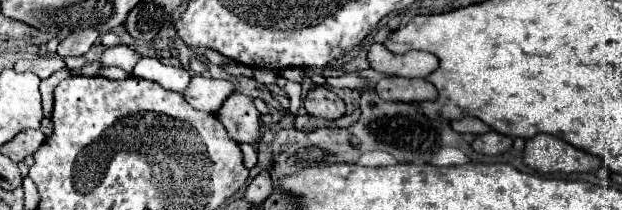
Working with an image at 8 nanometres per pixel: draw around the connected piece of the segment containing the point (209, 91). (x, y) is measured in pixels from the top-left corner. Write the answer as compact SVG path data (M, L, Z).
M194 75L184 99L200 111L208 111L208 113L216 113L216 109L222 107L222 103L236 93L236 87L230 85L230 81L226 79L212 79L212 77L204 77L204 75Z

